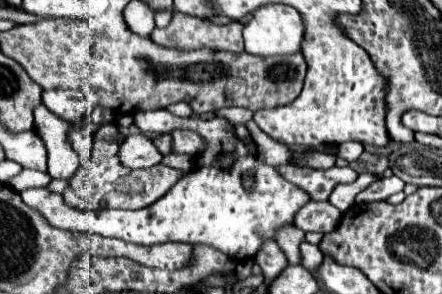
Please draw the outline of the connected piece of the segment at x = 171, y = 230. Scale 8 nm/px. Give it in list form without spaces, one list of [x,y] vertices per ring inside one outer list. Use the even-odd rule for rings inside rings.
[[[167,109],[143,111],[143,113],[137,113],[133,117],[135,117],[135,125],[143,133],[173,133],[175,129],[187,129],[187,131],[197,133],[205,143],[203,151],[199,151],[197,157],[195,157],[195,165],[157,203],[153,203],[145,209],[135,209],[135,211],[123,211],[123,209],[79,211],[77,207],[67,205],[63,195],[53,193],[47,187],[25,189],[23,191],[25,203],[29,203],[37,211],[41,211],[41,215],[45,215],[45,219],[57,229],[97,233],[97,235],[103,235],[103,237],[117,237],[117,239],[137,243],[137,245],[159,245],[159,243],[169,243],[169,241],[171,243],[189,243],[189,245],[201,243],[201,245],[209,245],[209,247],[225,253],[227,257],[231,257],[233,261],[239,263],[239,261],[255,257],[261,251],[265,241],[277,241],[277,231],[281,227],[295,225],[297,211],[305,203],[311,201],[307,191],[303,191],[295,183],[289,183],[275,167],[269,167],[261,159],[259,147],[253,139],[239,139],[235,133],[235,127],[225,117],[211,117],[211,119],[189,117],[189,119],[185,119],[185,117],[177,117],[177,115],[169,113]],[[247,173],[253,175],[253,187],[251,189],[243,187],[243,179],[245,179]]]

